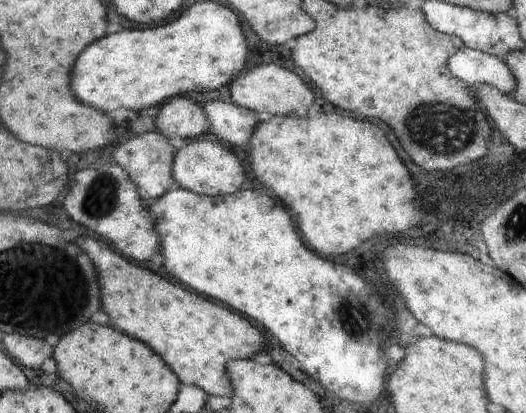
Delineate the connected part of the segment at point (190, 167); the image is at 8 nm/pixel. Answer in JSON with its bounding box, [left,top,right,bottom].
[171,140,245,196]

